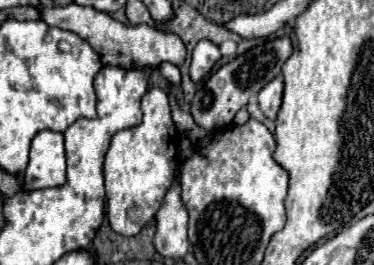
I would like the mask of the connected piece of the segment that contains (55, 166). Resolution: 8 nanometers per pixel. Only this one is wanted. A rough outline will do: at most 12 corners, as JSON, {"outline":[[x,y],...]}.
{"outline":[[34,136],[24,190],[66,182],[64,136]]}

